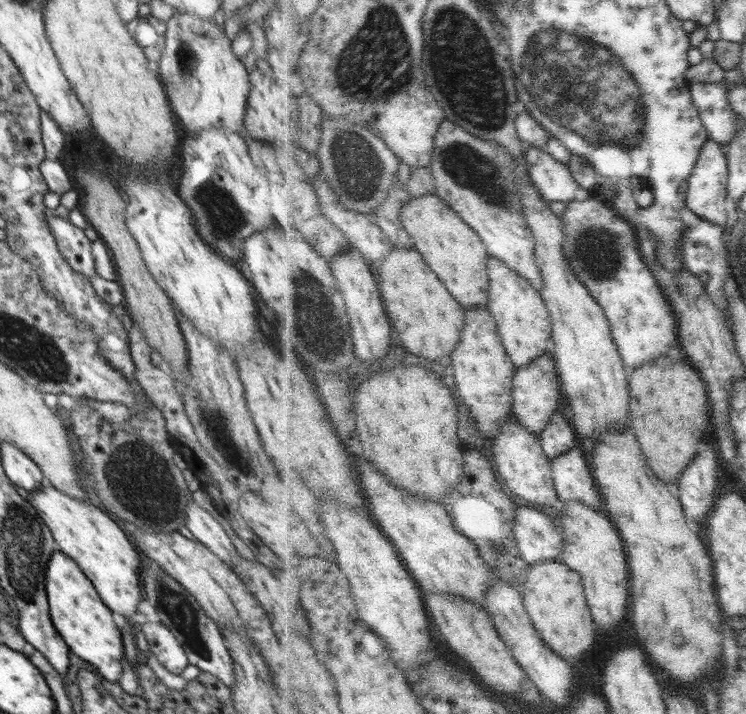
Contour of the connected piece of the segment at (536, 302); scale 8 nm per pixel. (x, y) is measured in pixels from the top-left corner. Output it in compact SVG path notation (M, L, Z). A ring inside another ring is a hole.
M491 256L489 260L491 291L489 308L498 321L506 349L515 364L529 366L542 356L550 354L554 336L554 321L546 299L526 277L522 277L503 260Z

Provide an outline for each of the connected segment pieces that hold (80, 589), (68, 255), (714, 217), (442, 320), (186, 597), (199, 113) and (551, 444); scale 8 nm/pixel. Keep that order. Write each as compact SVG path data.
M54 551L45 570L45 589L53 625L70 647L72 654L94 664L104 679L118 684L123 671L124 656L120 620L102 602L95 586L78 563L62 551Z
M46 209L48 227L56 240L60 254L66 259L72 271L91 279L96 276L95 260L91 251L93 242L88 240L83 230L56 216L54 209Z
M708 139L690 179L687 202L701 219L726 226L728 152L722 143Z
M395 247L394 252L389 256L389 260L382 263L380 267L383 299L396 332L400 332L400 336L404 338L406 348L410 352L422 356L422 358L432 360L432 362L444 360L446 356L452 358L461 343L467 325L468 310L465 306L454 296L453 292L450 292L446 283L434 272L434 268L428 264L424 255L417 248Z
M157 562L141 568L143 598L148 600L160 616L160 622L173 632L186 653L189 664L216 676L232 690L236 675L225 638L218 625L202 610L198 601L177 580L174 580Z
M174 12L166 23L165 45L155 67L158 69L163 90L167 94L174 119L181 132L195 134L199 130L223 126L232 132L240 133L249 103L248 66L244 65L233 53L232 42L224 34L225 31L215 25L214 20L204 20L191 13Z
M559 409L555 412L550 426L541 434L541 443L546 454L556 460L563 454L570 452L579 446L576 442L580 438L575 428L567 416Z

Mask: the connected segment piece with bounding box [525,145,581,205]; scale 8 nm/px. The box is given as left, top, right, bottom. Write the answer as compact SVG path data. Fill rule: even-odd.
M536 145L527 146L525 160L534 184L546 200L572 204L581 186L573 175L570 165L562 164L547 148Z

